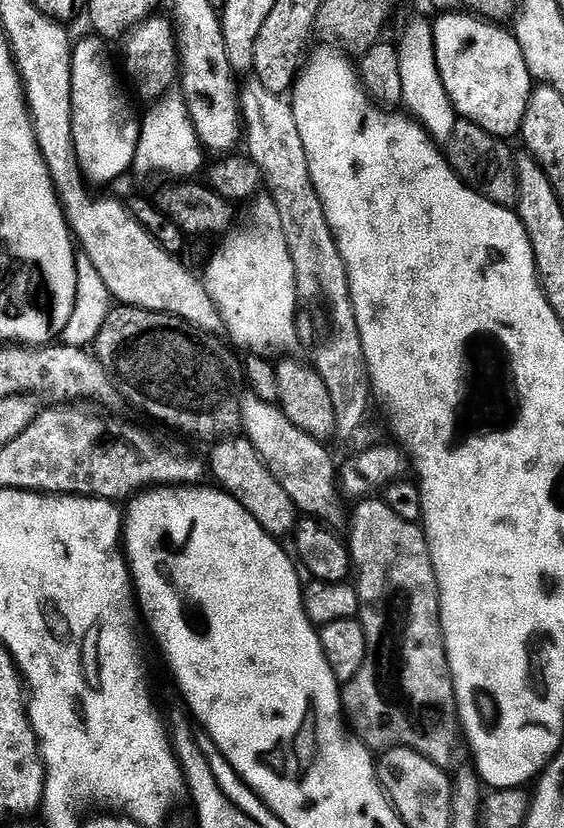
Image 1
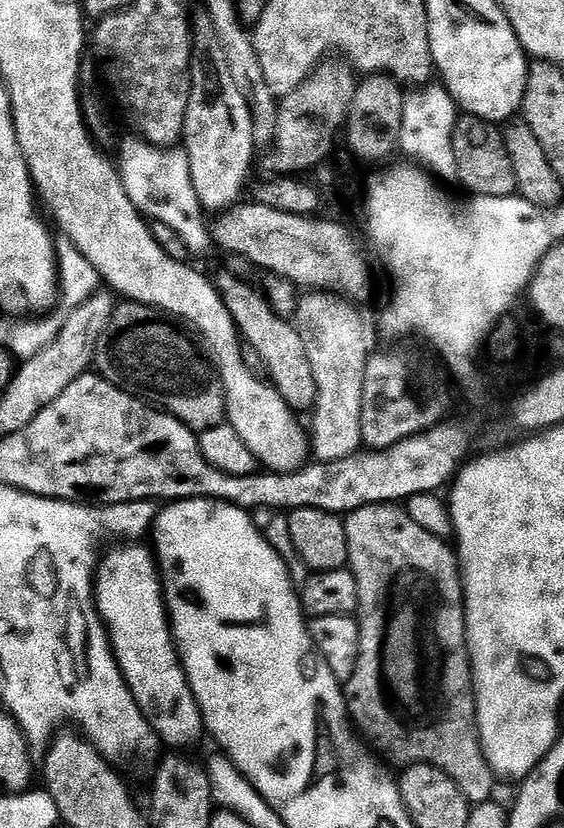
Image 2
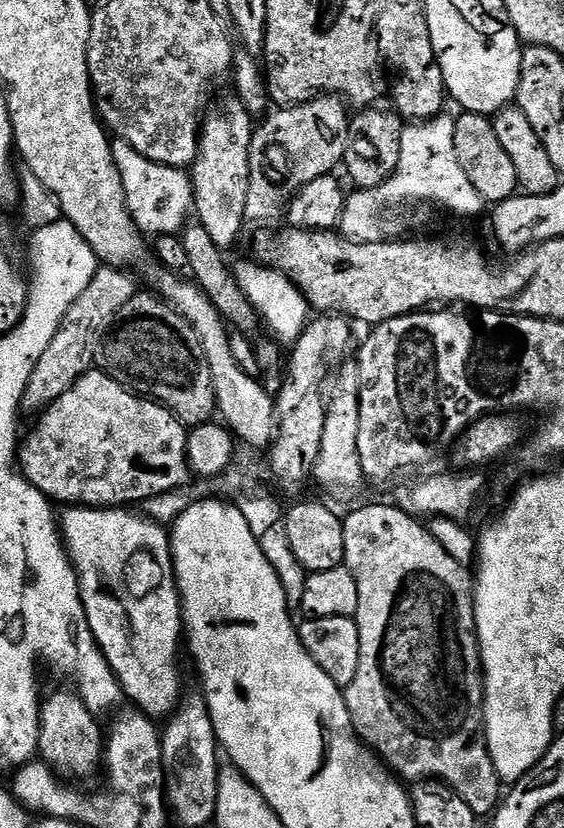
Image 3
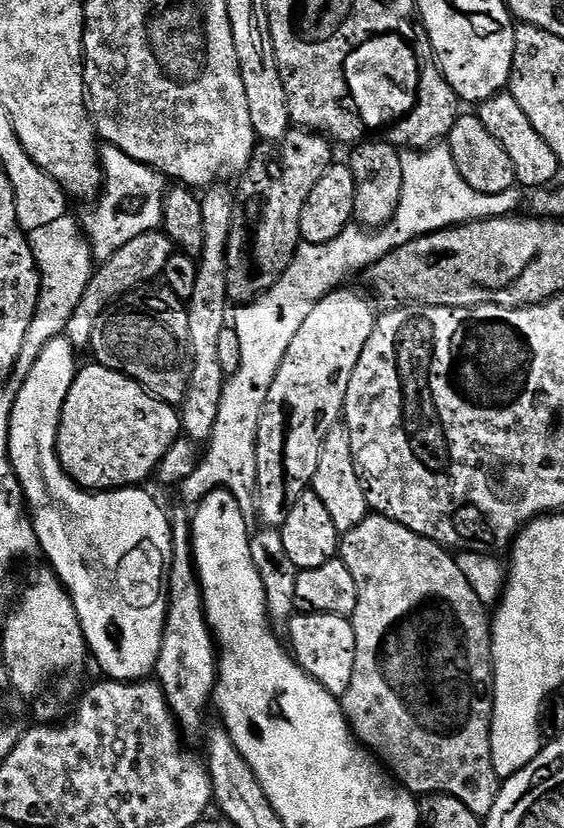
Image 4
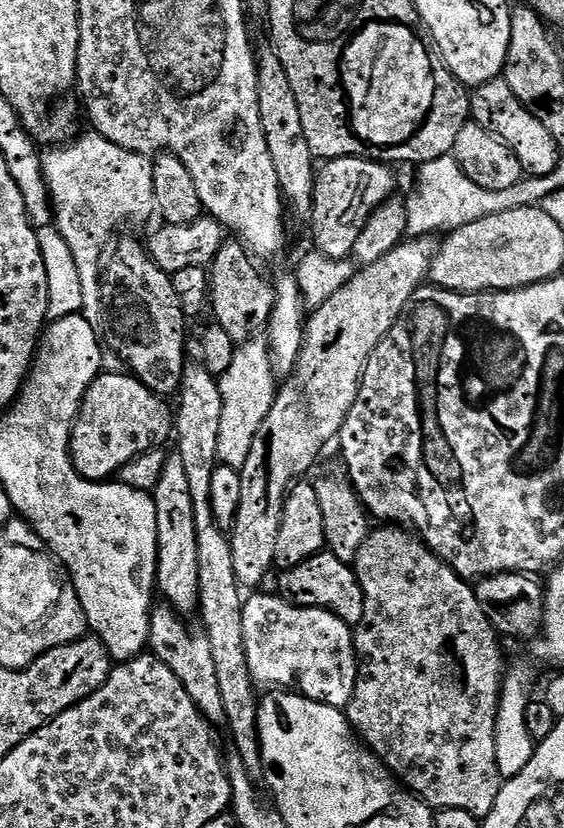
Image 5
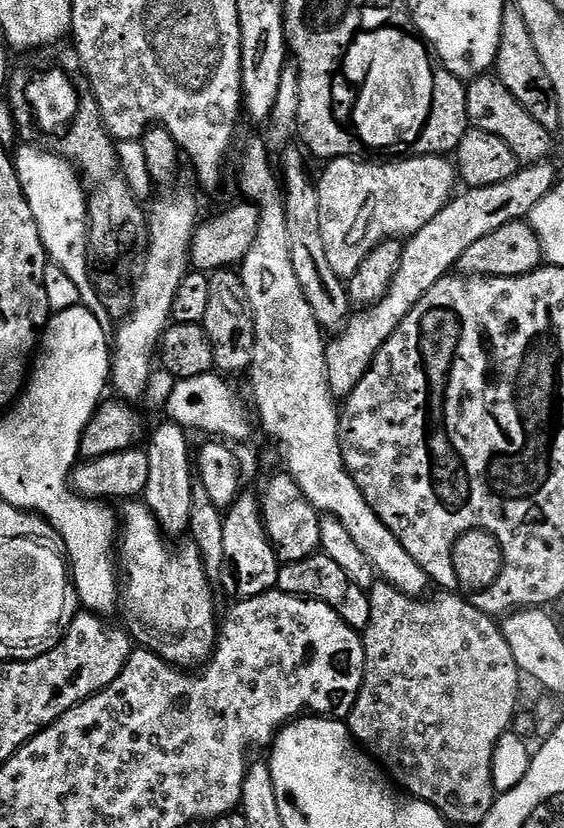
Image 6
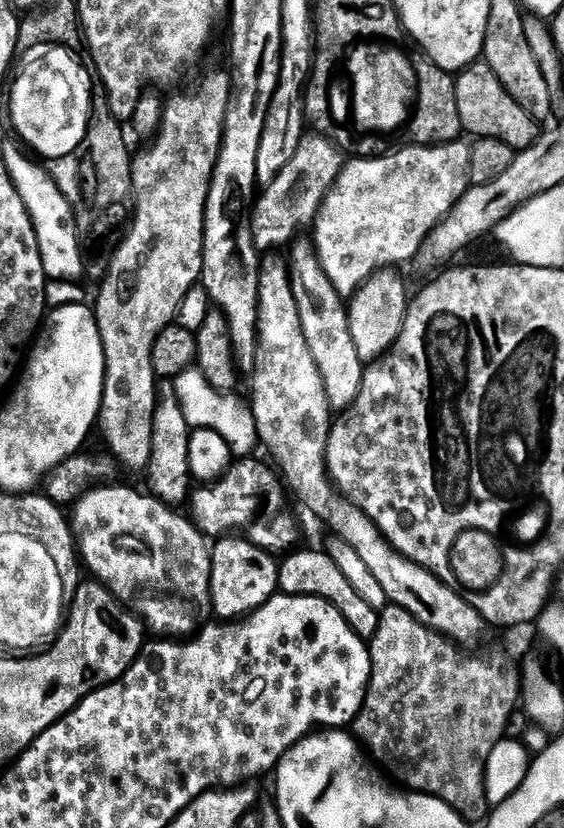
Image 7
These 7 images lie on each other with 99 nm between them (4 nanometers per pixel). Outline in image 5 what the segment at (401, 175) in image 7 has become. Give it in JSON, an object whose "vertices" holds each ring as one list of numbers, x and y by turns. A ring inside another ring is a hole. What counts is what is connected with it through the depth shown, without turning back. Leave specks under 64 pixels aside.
{"vertices":[[357,156,329,160,323,167,316,177,310,213,312,240,316,243,313,245,315,251,330,259,347,260,352,256,358,234,362,234,362,226,366,226,372,211,393,195,392,187,396,180,389,165,375,160,360,160]]}

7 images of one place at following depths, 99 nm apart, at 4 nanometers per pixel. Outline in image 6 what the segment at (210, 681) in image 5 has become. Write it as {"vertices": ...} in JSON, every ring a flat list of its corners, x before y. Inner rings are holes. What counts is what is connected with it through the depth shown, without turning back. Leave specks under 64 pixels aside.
{"vertices":[[128,502,123,508,122,527,118,532,118,568,122,573,118,604,122,612,124,608,123,627,139,647,158,654,167,664,180,670,199,669,212,659,218,635,218,612,216,616,212,588,208,585,210,578,198,546,185,542,172,552,147,504]]}

